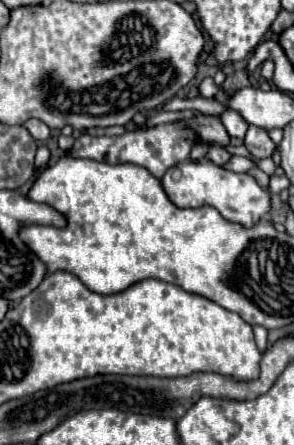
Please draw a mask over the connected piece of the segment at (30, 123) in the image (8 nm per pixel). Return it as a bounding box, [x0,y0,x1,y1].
[23,119,49,141]

